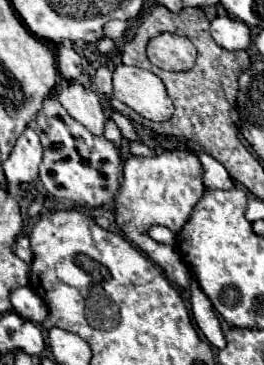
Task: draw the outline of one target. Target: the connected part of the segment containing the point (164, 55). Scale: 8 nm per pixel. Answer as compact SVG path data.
M161 33L151 37L147 45L147 57L153 65L165 71L189 71L195 65L195 45L177 33Z

